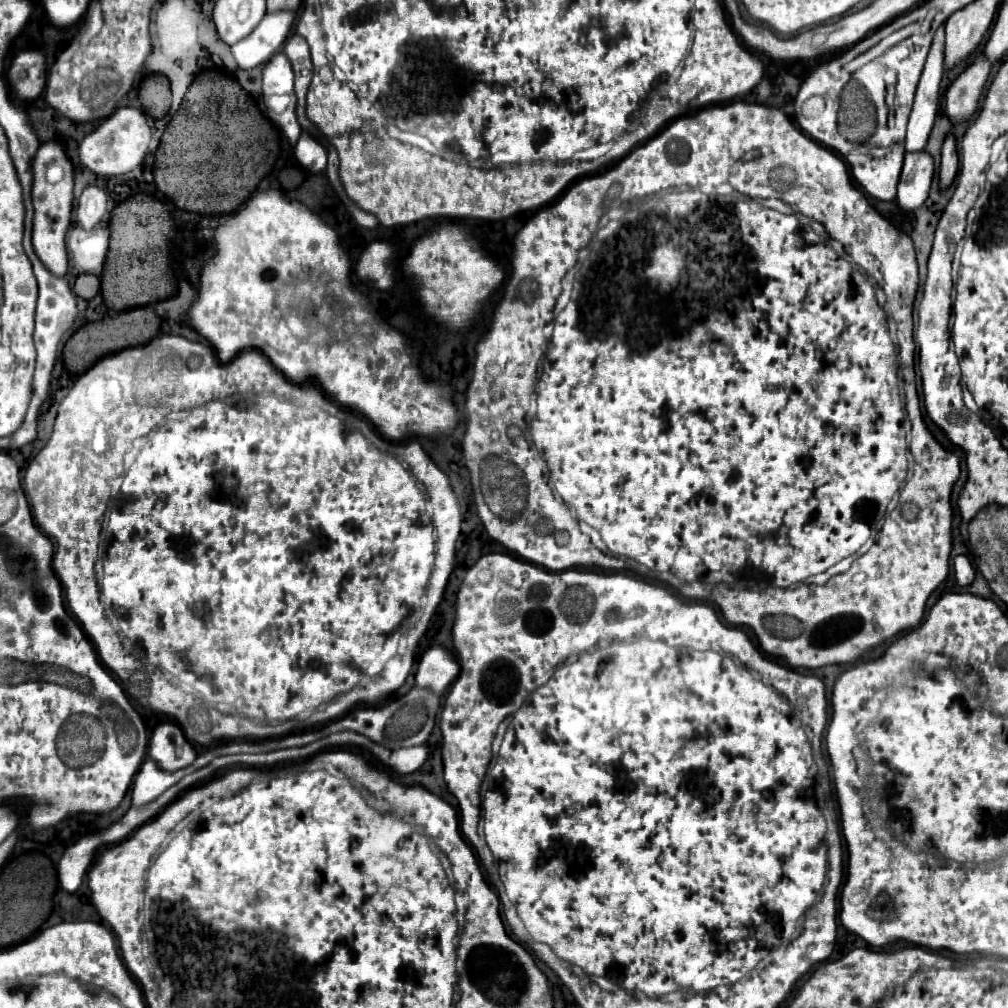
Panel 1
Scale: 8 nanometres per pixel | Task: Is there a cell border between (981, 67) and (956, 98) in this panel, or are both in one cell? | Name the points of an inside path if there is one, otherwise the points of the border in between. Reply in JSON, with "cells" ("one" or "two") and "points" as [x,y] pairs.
{"cells":"one","points":[[955,96]]}

